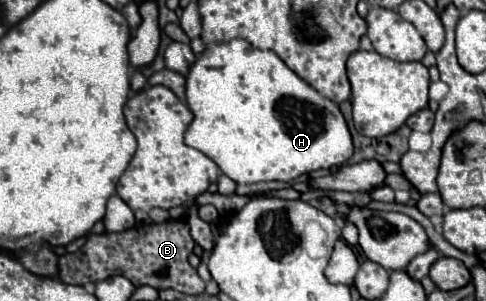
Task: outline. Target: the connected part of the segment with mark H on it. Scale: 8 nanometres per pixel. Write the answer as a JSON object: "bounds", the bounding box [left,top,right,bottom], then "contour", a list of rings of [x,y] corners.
{"bounds":[184,39,352,183],"contour":[[[234,39],[208,47],[186,75],[186,99],[194,113],[184,141],[206,153],[236,183],[292,181],[316,169],[330,169],[352,157],[352,137],[338,105],[302,81],[274,51],[262,51]]]}

